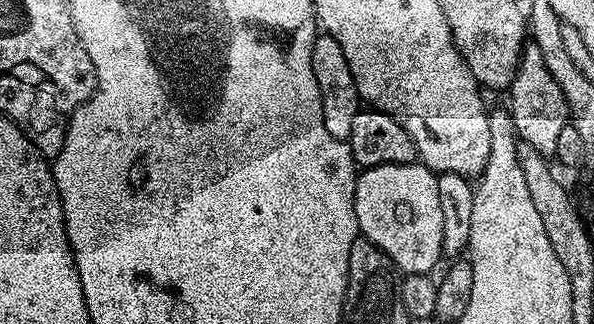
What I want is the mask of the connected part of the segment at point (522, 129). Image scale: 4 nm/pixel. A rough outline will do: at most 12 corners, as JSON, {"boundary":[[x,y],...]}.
{"boundary":[[538,46],[508,87],[514,133],[553,156],[570,109]]}

